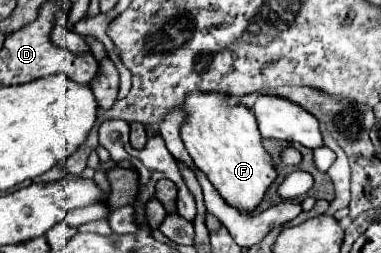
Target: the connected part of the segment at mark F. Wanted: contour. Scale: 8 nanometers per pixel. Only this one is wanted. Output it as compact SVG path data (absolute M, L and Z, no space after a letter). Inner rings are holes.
M191 91L191 93L187 93L185 103L183 103L185 119L181 125L181 139L183 139L185 149L189 151L191 159L195 161L195 165L209 177L209 181L215 185L215 189L225 199L225 203L233 205L241 213L249 213L261 203L263 193L275 181L277 173L275 173L269 153L261 145L261 135L259 135L257 119L255 119L253 111L249 107L245 107L243 103L231 103L233 99L235 97L225 95L221 91Z

